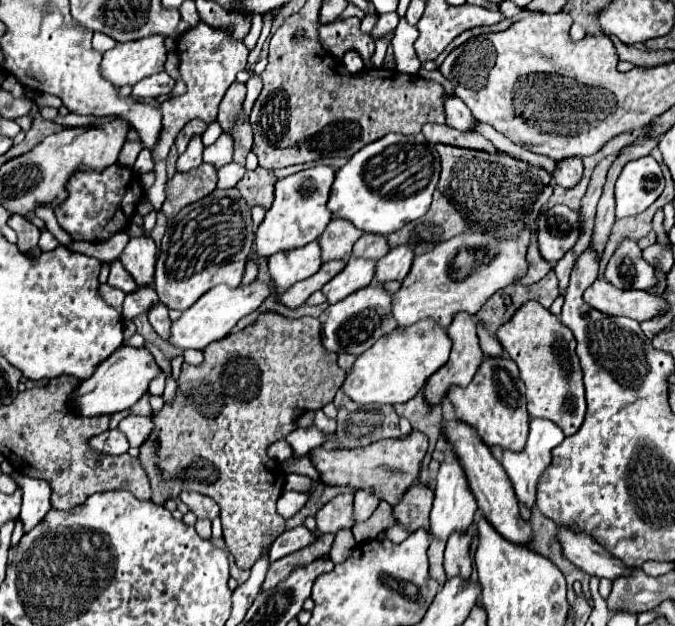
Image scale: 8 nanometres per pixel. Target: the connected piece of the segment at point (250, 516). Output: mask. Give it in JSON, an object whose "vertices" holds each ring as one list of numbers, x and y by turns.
{"vertices":[[264,313,264,315,260,315,260,319,254,325,246,327,244,331,228,335,228,337,208,345,204,349,204,355,206,357,204,357,204,363,200,367,194,367,194,365,188,365,188,363,182,365,180,379,178,379,176,401,172,405,164,405,164,409,158,415,152,417,154,433,140,447,140,463,142,463,144,471,148,473,148,479,150,479,150,485,152,485,152,501,156,505,162,505,170,497,178,497,180,491,198,491,202,495,212,497,220,505,220,517,222,517,222,531,224,531,226,547,234,555,236,565,240,569,252,569,252,565,258,561,258,557,262,557,262,549,270,547,270,543,274,543,278,539,278,535,284,531,284,525,286,525,286,521,276,513,276,501,278,501,278,497,280,497,280,493,284,489,286,473,282,469,282,463,278,463,278,461,274,461,274,459,270,459,266,455,266,447,270,443,278,441,278,439,284,439,288,433,292,433,298,427,298,419,302,417,302,413,322,409,326,403,330,403,334,399,336,391,340,389,340,385,342,385,342,381,346,377,346,371,338,367,338,355,328,351,322,345,320,321,314,319,314,317,302,317,302,319,294,319,292,321,292,319,286,319,286,317,276,315,276,313]]}

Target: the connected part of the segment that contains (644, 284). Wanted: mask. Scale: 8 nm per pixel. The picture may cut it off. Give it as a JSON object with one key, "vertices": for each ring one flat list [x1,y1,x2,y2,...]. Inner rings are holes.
{"vertices":[[626,239,610,259,606,267,606,281,618,289,642,289,648,291,658,283,656,271,642,259,642,251,636,241]]}

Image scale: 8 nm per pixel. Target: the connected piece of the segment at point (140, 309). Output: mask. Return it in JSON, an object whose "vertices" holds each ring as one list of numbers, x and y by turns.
{"vertices":[[140,287,136,293,126,295,126,301,122,305,122,317,134,319,142,313,148,313,152,305,158,303,158,295,152,287]]}

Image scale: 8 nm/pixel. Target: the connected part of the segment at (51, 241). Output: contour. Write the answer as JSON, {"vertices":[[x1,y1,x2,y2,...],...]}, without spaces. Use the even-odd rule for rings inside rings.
{"vertices":[[46,229,42,230,39,238,38,247,42,252,52,251,59,245,55,237]]}

